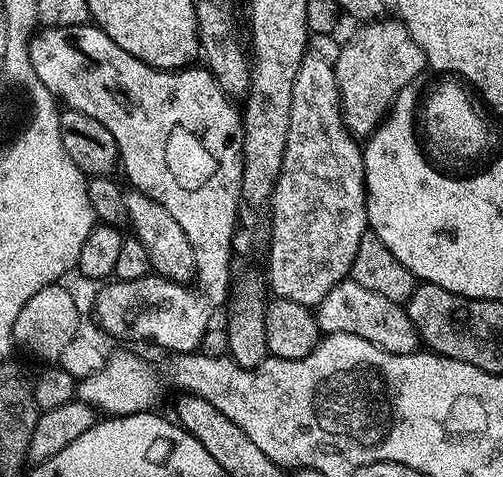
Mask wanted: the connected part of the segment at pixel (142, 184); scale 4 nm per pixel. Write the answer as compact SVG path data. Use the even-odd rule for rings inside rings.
M92 23L70 29L48 27L40 32L31 38L26 58L27 64L32 64L36 72L33 73L35 80L42 82L67 108L90 115L90 119L98 119L98 123L114 135L119 164L122 169L124 165L129 183L136 188L133 190L155 205L161 205L174 217L174 223L178 223L178 227L186 231L186 239L190 239L194 259L202 261L196 263L196 267L202 267L199 280L204 280L206 288L223 294L230 285L238 232L238 206L242 201L244 127L239 114L226 105L227 98L217 88L207 68L152 69L122 51L110 35Z

